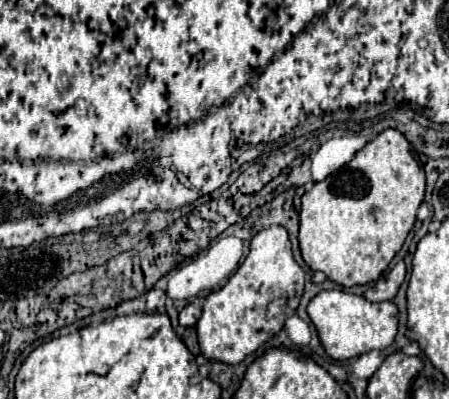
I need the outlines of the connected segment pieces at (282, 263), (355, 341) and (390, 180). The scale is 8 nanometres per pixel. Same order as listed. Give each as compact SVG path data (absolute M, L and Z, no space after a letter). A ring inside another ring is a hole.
M277 225L259 231L251 239L249 255L233 273L233 277L205 299L203 315L197 321L201 353L207 359L227 365L241 363L249 353L257 351L283 329L285 321L297 311L303 285L305 273L293 259L287 231Z
M331 289L331 291L321 291L315 295L307 307L307 313L317 327L319 339L333 359L353 359L363 353L369 353L373 349L387 349L395 335L397 335L397 323L399 323L399 309L393 301L381 301L381 303L371 303L361 295L353 295L347 291Z
M385 129L369 141L345 167L331 173L327 179L305 191L301 205L299 245L305 263L313 271L323 271L327 279L343 285L365 285L377 281L387 269L395 253L403 247L409 231L415 225L417 209L425 197L425 171L411 155L411 145L397 129Z

